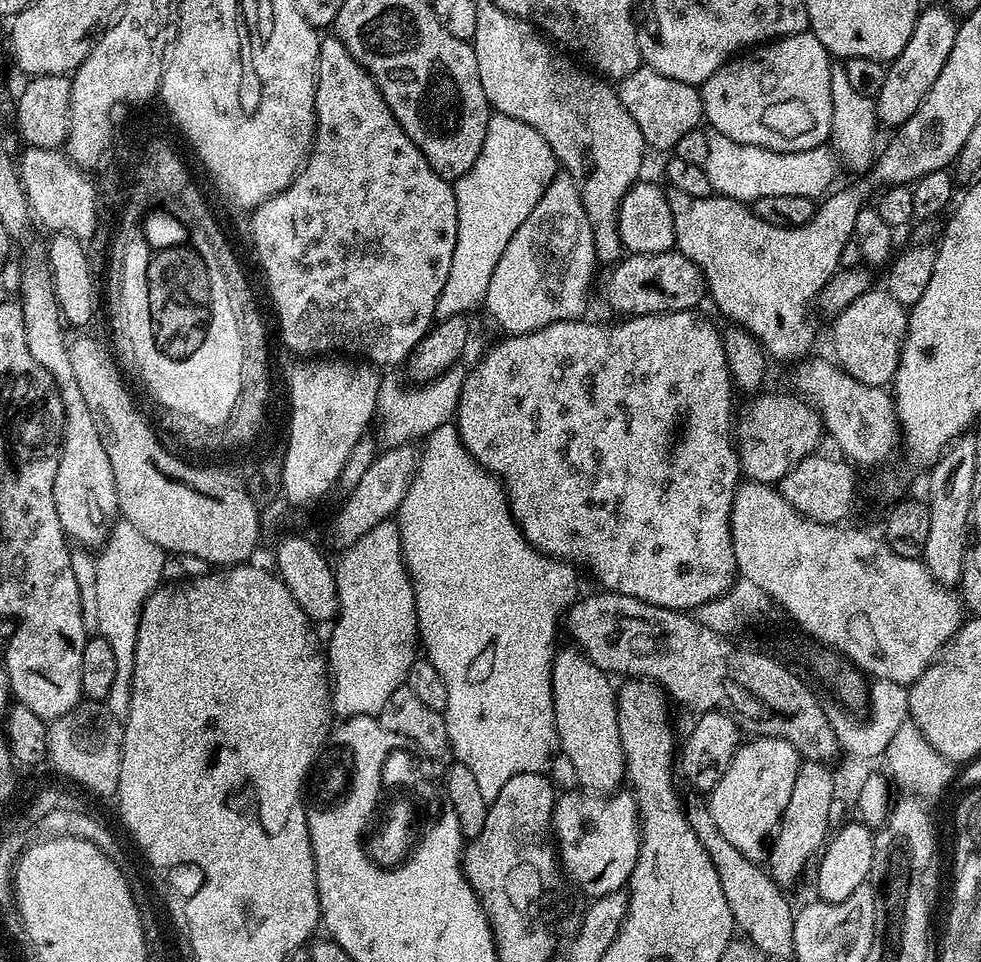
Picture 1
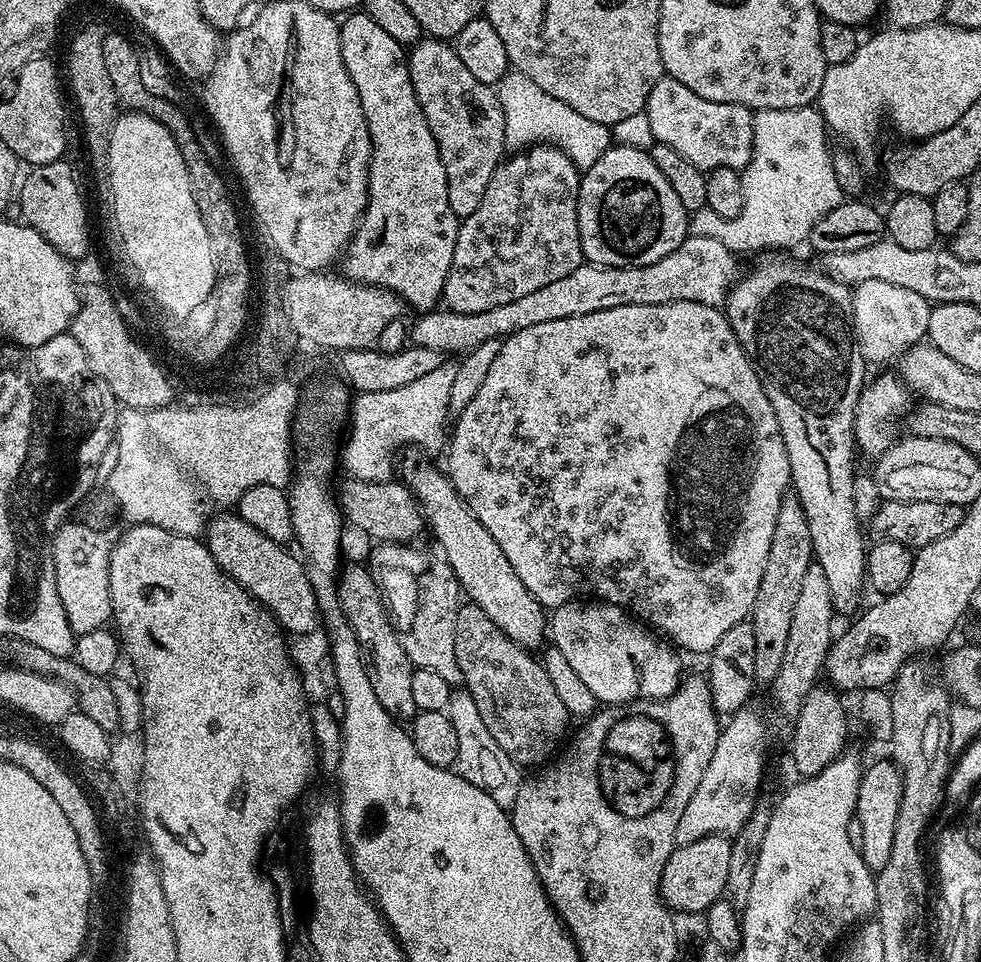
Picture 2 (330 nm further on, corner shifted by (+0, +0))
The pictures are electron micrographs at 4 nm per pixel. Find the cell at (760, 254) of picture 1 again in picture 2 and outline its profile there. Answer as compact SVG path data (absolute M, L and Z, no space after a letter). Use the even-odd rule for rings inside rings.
M764 260L752 276L741 275L728 291L726 315L742 350L752 359L770 406L774 406L778 430L782 430L782 442L790 458L790 488L806 514L812 554L815 563L822 566L822 574L826 574L832 607L839 615L841 612L851 617L861 607L860 587L866 584L866 543L860 533L862 521L855 514L853 497L858 467L852 461L858 456L854 422L858 398L866 383L866 361L852 330L852 292L849 285L839 284L823 270L815 272L792 260Z

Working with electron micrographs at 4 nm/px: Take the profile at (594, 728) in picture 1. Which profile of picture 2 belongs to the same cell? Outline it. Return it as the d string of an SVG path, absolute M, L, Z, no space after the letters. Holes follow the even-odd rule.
M408 464L404 472L408 475L408 489L420 503L427 527L436 534L440 542L439 551L454 570L463 595L486 610L486 615L497 624L502 634L506 634L506 638L529 650L539 649L545 643L544 638L546 640L546 609L540 605L538 598L534 598L534 594L530 594L530 590L526 590L522 578L514 574L514 566L510 566L506 554L502 554L502 546L494 542L490 530L474 518L441 469L439 472L432 464Z

